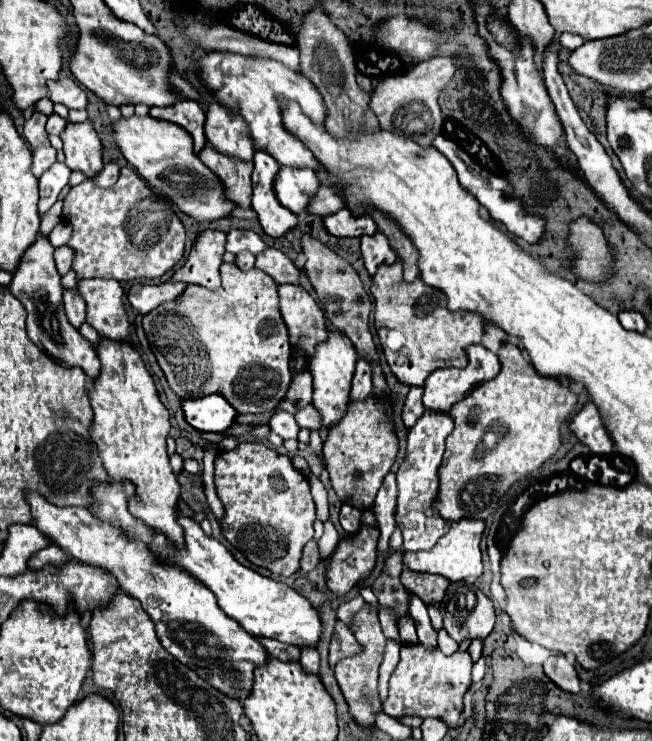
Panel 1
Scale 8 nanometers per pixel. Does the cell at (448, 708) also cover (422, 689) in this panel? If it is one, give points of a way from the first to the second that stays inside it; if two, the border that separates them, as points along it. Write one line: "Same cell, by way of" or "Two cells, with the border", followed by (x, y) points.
Same cell, by way of (437, 699)

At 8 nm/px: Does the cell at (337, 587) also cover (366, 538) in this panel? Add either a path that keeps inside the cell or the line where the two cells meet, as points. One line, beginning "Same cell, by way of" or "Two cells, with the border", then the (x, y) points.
Same cell, by way of (335, 561)

